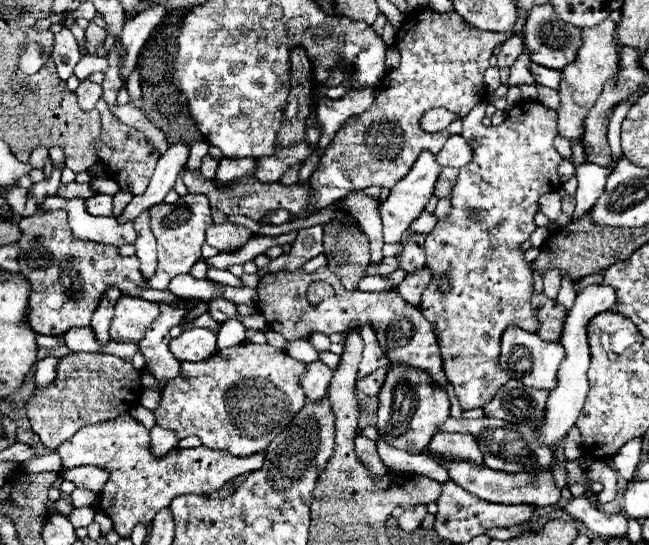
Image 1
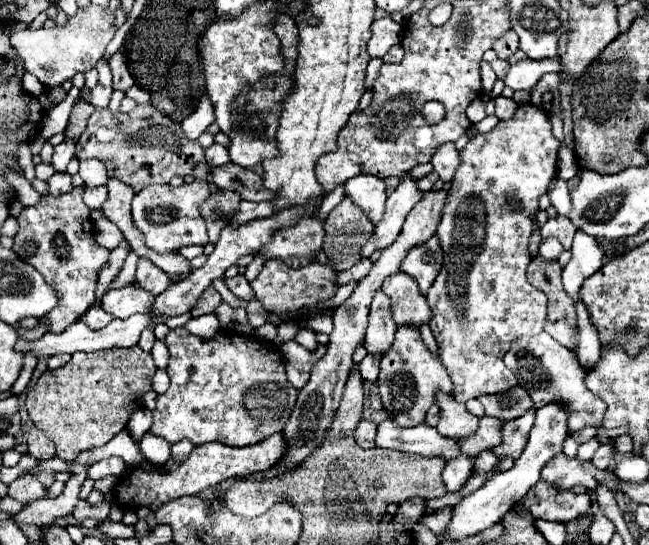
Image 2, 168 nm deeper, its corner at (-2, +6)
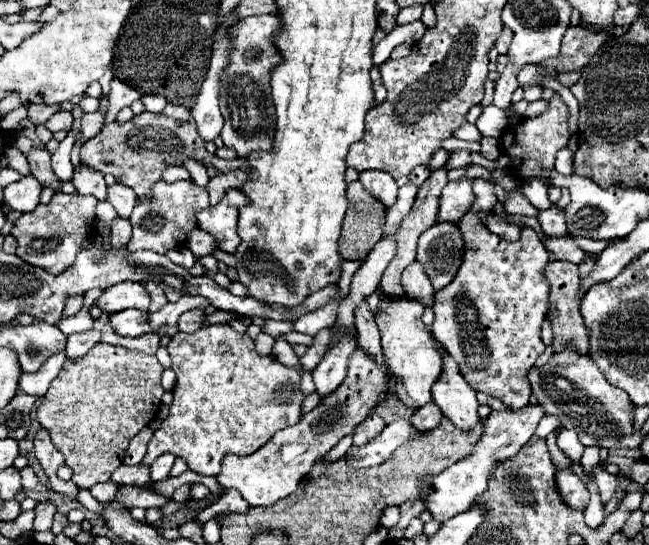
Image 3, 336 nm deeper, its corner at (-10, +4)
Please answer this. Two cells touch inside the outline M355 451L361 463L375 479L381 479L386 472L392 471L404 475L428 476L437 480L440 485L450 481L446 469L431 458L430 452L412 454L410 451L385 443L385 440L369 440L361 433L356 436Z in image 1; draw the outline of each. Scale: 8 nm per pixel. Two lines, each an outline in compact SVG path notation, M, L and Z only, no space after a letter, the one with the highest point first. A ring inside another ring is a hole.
M361 433L356 436L355 451L361 463L364 464L365 468L368 468L375 479L381 479L381 476L388 472L388 469L379 458L376 442L364 437Z
M381 439L376 441L376 445L379 458L388 471L404 475L428 476L437 480L440 485L450 481L446 469L431 458L430 452L412 454Z

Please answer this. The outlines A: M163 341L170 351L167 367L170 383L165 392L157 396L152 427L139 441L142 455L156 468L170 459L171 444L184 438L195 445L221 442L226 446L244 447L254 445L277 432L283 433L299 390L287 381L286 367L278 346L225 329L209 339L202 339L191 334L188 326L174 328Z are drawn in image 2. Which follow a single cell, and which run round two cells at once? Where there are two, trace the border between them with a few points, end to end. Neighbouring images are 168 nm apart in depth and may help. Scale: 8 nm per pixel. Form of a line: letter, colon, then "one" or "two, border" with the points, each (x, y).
A: two, border (149, 432), (161, 435), (170, 445)

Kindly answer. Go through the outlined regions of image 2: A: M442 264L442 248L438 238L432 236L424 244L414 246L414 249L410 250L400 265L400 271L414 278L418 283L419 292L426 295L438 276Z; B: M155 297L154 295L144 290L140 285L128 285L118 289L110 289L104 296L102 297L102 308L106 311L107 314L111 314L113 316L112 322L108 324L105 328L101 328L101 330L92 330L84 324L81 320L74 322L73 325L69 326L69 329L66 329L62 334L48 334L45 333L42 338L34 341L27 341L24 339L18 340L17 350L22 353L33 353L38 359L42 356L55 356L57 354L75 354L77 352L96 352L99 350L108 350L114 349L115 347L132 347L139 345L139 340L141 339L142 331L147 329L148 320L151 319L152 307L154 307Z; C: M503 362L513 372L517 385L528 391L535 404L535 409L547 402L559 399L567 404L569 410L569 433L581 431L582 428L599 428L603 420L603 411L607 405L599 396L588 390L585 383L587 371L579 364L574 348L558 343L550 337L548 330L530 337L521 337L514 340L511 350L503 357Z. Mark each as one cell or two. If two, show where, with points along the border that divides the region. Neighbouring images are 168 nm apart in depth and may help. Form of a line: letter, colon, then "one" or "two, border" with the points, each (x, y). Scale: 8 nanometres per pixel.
A: one
B: two, border (149, 313), (138, 313), (124, 318), (113, 319)
C: one

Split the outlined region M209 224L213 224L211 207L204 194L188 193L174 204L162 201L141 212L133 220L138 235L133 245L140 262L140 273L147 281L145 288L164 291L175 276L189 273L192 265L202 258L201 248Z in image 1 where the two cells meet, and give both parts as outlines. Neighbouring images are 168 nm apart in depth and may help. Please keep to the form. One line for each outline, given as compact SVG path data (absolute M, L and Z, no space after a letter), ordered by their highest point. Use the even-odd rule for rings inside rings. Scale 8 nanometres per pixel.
M188 193L186 196L179 197L179 200L174 202L174 204L167 204L162 201L160 204L150 207L148 211L150 229L157 240L157 268L156 273L147 281L145 288L164 291L175 276L189 273L192 265L202 258L201 248L203 248L202 245L205 244L205 233L207 232L209 224L213 224L211 207L209 198L204 196L204 194Z
M149 211L141 212L133 220L133 226L138 235L133 244L135 255L140 262L140 273L143 273L143 277L148 281L156 273L157 268L157 240L150 229Z

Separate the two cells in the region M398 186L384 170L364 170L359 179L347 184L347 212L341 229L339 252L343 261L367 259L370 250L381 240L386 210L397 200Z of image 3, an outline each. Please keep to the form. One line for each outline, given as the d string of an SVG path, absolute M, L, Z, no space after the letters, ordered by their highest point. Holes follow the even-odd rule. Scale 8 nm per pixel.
M364 170L359 180L387 209L397 200L398 186L390 173L384 170Z
M357 179L347 184L347 212L344 217L344 223L341 229L341 238L339 240L339 252L343 261L367 259L370 250L381 240L385 224L384 207L381 200L375 198L362 182Z

